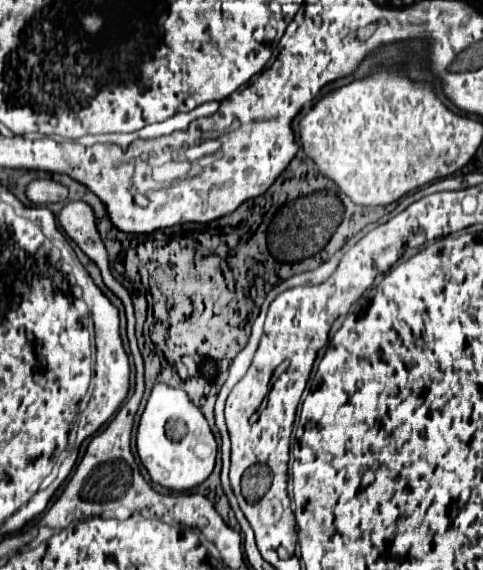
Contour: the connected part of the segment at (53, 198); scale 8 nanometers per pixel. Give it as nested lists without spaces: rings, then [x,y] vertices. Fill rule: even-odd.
[[[36,179],[28,183],[26,197],[34,205],[46,205],[46,203],[64,203],[68,197],[68,189],[56,181],[50,179]]]

